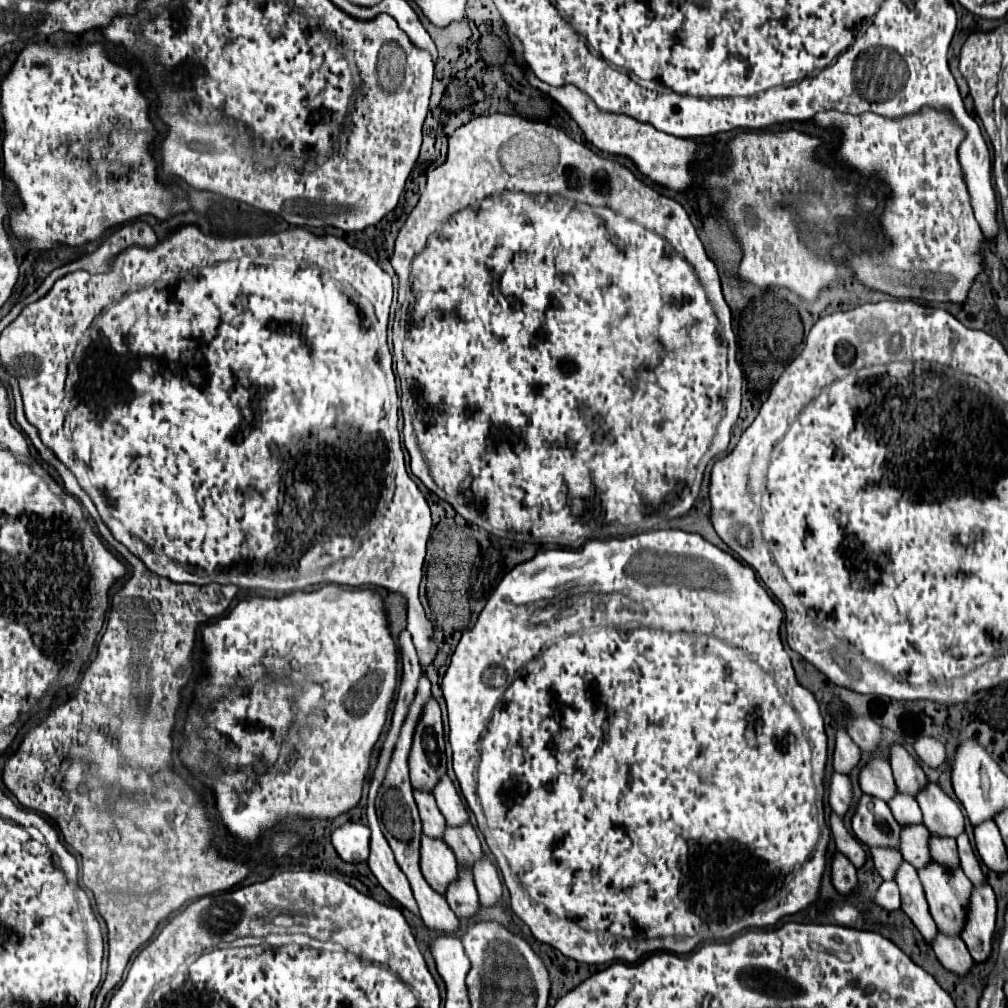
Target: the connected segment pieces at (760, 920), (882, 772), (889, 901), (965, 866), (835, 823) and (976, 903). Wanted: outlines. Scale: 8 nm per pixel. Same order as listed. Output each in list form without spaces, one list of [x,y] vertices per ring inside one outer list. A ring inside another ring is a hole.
[[[679,529],[654,530],[652,534],[642,532],[612,540],[590,540],[580,550],[540,552],[532,560],[512,568],[502,578],[476,624],[462,634],[444,674],[442,690],[450,718],[452,766],[462,796],[504,876],[504,884],[510,890],[512,910],[524,920],[524,924],[528,924],[536,940],[546,942],[564,956],[586,964],[636,962],[642,954],[658,950],[676,954],[692,952],[700,938],[702,942],[724,940],[750,926],[772,926],[782,916],[796,914],[816,900],[820,874],[826,868],[824,850],[827,850],[831,838],[824,812],[823,817],[817,817],[819,798],[824,794],[822,784],[828,740],[816,700],[808,694],[808,690],[802,686],[798,688],[790,656],[780,642],[780,622],[782,610],[760,586],[756,574],[748,566],[706,542],[702,536]],[[674,570],[680,574],[676,576]],[[476,722],[484,722],[484,734],[480,734],[480,762],[476,762]],[[817,818],[819,823],[824,823],[824,833],[819,841]],[[682,836],[688,846],[684,862]]]
[[[872,756],[858,774],[858,782],[864,794],[872,794],[884,802],[896,794],[896,784],[892,778],[890,764],[882,756]]]
[[[882,882],[882,886],[876,890],[876,894],[870,898],[870,902],[882,910],[898,910],[900,908],[900,892],[896,882]]]
[[[962,832],[958,838],[958,856],[960,856],[960,866],[964,870],[964,874],[970,878],[970,882],[984,882],[984,874],[980,870],[980,862],[976,860],[976,854],[970,846],[968,836]]]
[[[834,812],[830,814],[830,830],[832,830],[832,838],[836,842],[836,848],[842,854],[846,854],[856,868],[860,868],[866,862],[866,852],[860,846],[860,842],[852,834],[848,834],[842,818],[838,814],[834,814]]]
[[[988,882],[972,886],[962,940],[966,942],[972,958],[984,962],[992,950],[992,934],[996,926],[996,896]]]

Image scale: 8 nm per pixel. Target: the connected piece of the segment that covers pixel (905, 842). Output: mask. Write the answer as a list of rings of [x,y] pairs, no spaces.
[[[902,824],[900,826],[900,854],[914,868],[928,862],[928,828],[924,824]]]

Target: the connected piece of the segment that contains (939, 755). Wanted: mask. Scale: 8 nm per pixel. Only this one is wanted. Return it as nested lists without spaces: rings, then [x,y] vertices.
[[[921,733],[915,739],[913,747],[916,754],[918,754],[918,758],[922,762],[926,762],[928,766],[932,766],[932,768],[938,768],[946,758],[944,746],[936,738],[932,738],[928,734]]]

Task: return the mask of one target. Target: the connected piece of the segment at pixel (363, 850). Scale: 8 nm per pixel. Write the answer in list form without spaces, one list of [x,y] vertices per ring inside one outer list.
[[[348,822],[332,832],[332,846],[344,862],[362,862],[368,858],[370,830],[364,824]]]

